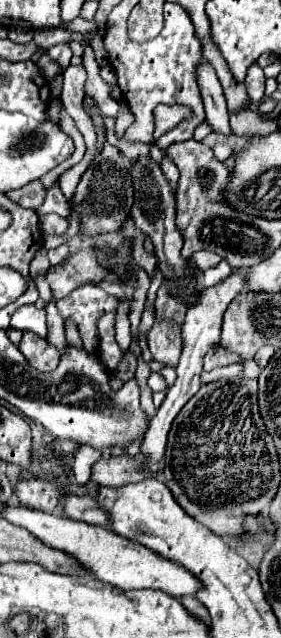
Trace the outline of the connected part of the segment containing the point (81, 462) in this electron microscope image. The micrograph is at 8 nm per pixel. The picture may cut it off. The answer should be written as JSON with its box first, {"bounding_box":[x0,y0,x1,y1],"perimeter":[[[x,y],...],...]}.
{"bounding_box":[72,445,102,485],"perimeter":[[[82,445],[78,449],[78,453],[74,455],[74,463],[72,463],[72,469],[74,469],[74,479],[79,485],[85,485],[86,481],[90,480],[90,473],[92,473],[92,465],[102,457],[102,451],[100,449],[94,449],[90,445]]]}

